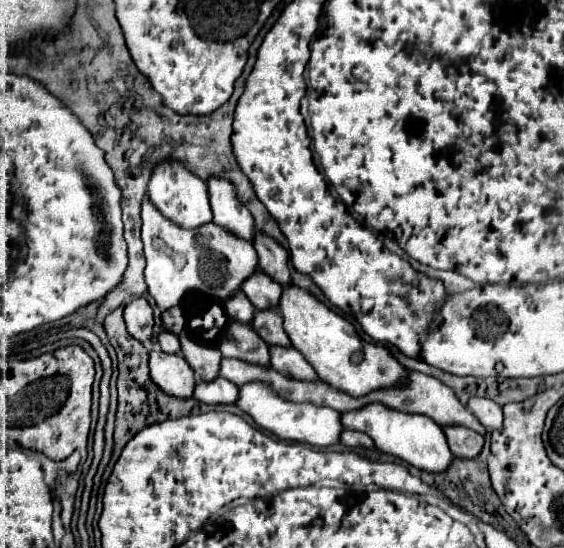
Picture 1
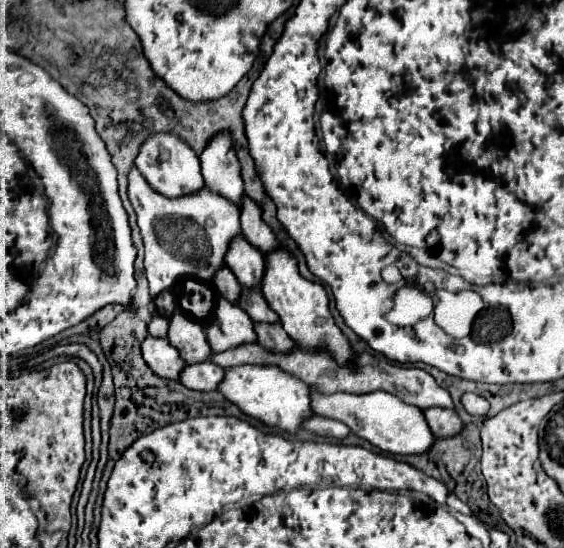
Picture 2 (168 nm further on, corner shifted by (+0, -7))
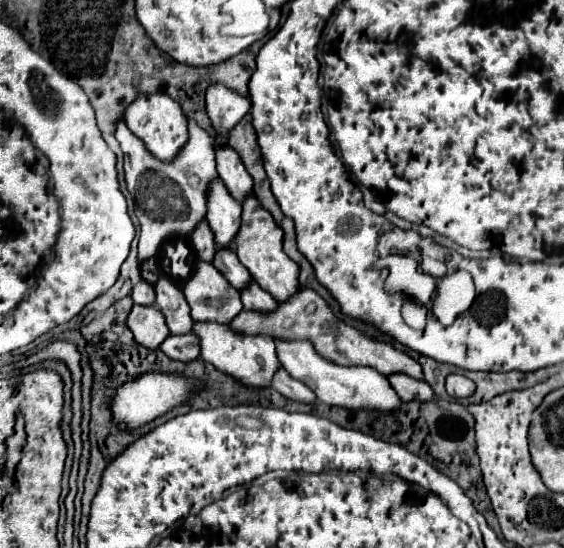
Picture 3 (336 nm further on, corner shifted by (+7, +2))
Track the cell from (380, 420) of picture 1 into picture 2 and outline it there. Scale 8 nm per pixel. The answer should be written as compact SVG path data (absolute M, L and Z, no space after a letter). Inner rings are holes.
M311 390L311 404L317 414L323 418L333 418L343 424L347 424L359 438L371 442L381 452L387 454L399 454L399 456L411 456L411 454L425 454L429 446L433 446L435 436L429 430L429 424L425 418L421 418L421 410L401 402L397 396L377 390L371 394L331 394L323 396L317 390Z

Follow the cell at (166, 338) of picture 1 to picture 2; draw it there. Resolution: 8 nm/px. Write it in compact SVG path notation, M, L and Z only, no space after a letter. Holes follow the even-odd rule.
M155 314L149 322L149 334L155 338L167 338L167 330L169 330L169 320Z

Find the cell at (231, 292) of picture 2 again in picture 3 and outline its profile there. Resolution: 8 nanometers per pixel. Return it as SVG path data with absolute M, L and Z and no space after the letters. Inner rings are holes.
M202 221L202 225L198 225L198 229L194 229L194 233L192 233L192 247L194 247L198 259L212 263L216 243L214 243L214 233L206 225L206 221Z

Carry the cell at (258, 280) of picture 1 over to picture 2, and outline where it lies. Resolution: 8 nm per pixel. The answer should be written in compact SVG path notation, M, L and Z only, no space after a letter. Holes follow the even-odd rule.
M235 238L227 252L227 266L237 276L239 284L245 288L261 288L261 278L265 276L265 258L253 250L245 238Z

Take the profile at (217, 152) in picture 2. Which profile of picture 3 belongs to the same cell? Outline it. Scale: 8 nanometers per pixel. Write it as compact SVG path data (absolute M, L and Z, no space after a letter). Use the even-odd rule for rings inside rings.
M212 83L206 89L206 111L218 131L216 143L226 143L228 131L250 111L250 101L222 83Z

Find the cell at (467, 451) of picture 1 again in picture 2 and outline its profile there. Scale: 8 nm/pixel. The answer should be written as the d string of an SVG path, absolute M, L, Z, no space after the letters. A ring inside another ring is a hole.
M437 408L437 410L423 410L425 420L433 434L437 438L449 438L449 434L459 434L461 432L461 418L455 414L455 410L447 408Z

